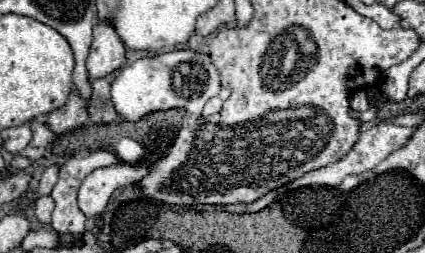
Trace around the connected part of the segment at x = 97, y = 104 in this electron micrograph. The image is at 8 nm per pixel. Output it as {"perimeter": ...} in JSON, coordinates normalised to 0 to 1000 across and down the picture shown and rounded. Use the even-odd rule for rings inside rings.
{"perimeter":[[[224,312],[214,320],[219,368],[209,391],[209,455],[219,486],[266,486],[280,478],[280,447],[266,431],[266,399],[256,399],[256,320]]]}

